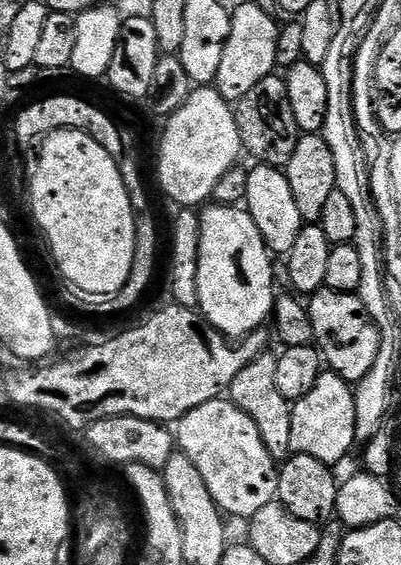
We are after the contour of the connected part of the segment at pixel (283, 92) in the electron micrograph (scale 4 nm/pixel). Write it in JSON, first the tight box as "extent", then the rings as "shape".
{"extent":[234,75,301,167],"shape":[[[272,75],[261,79],[245,99],[234,106],[237,131],[243,140],[244,150],[252,153],[256,162],[285,167],[289,159],[293,159],[293,150],[301,136],[297,127],[297,119],[293,116],[293,107],[289,104],[289,91],[286,80],[282,76]]]}

